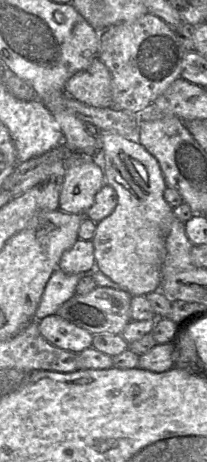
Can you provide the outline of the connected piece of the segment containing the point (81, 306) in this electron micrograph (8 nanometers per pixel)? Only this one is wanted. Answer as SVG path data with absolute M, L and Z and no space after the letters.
M97 286L87 294L75 294L59 307L56 314L92 335L121 335L127 324L132 321L132 297L125 290Z

